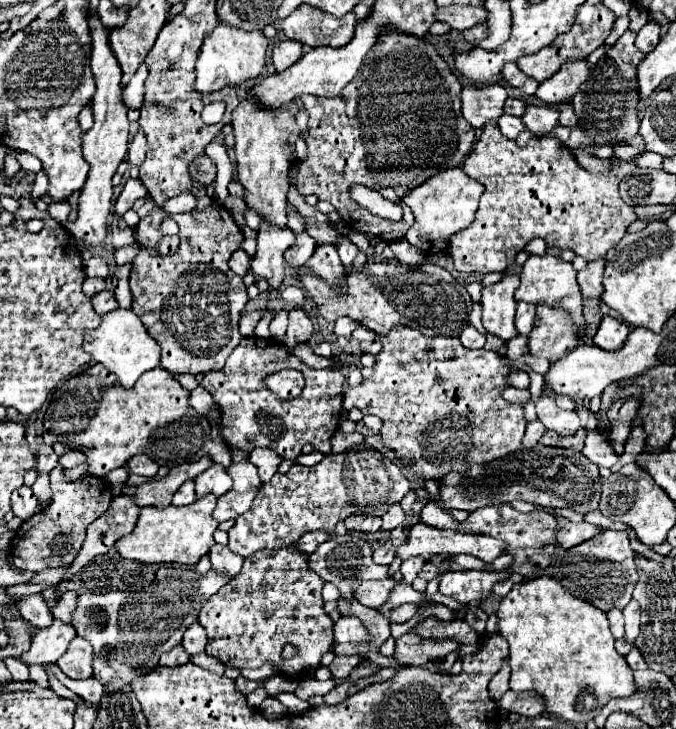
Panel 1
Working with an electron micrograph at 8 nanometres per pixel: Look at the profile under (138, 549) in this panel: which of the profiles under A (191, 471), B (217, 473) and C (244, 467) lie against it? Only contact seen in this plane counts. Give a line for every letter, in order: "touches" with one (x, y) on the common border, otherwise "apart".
A: touches (155, 506)
B: touches (208, 494)
C: touches (213, 510)

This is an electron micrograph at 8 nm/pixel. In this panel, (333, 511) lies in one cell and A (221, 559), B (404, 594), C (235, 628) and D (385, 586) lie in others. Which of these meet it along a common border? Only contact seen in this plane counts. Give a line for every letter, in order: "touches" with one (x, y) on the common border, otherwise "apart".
A: touches (234, 552)
B: apart
C: touches (251, 554)
D: apart

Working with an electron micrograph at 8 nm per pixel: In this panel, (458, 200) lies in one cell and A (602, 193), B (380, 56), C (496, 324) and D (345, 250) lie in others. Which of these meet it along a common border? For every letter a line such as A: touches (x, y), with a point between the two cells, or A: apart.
A: touches (476, 209)
B: touches (419, 186)
C: apart
D: apart

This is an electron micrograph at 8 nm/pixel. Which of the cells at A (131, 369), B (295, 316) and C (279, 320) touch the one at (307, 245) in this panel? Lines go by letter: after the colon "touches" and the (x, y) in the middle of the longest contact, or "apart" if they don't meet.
A: apart
B: apart
C: apart

